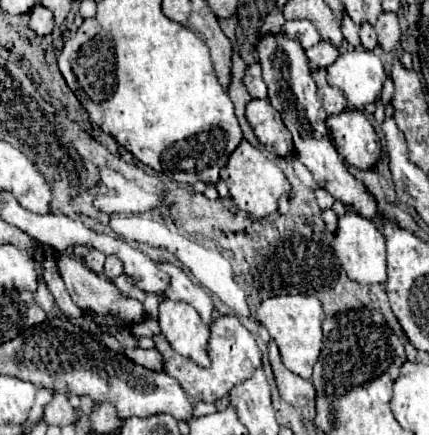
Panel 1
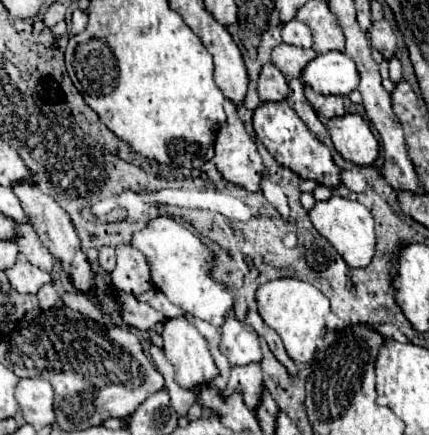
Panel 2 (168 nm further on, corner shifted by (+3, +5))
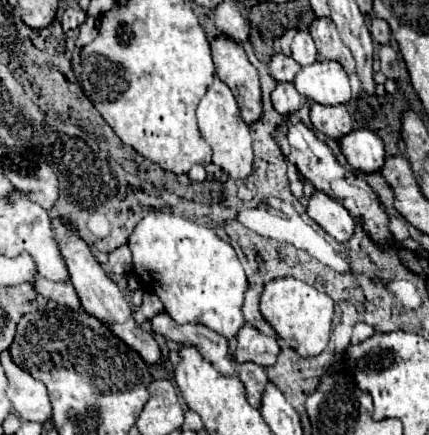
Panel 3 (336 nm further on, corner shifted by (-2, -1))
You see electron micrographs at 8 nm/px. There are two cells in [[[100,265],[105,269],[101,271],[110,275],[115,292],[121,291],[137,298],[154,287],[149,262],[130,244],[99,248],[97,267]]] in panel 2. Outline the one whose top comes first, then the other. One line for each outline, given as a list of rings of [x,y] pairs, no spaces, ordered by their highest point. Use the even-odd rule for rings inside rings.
[[[132,245],[116,247],[116,265],[110,273],[113,291],[135,296],[153,289],[149,262]]]
[[[103,246],[98,249],[97,267],[103,267],[103,273],[109,274],[113,272],[116,265],[116,248]]]

